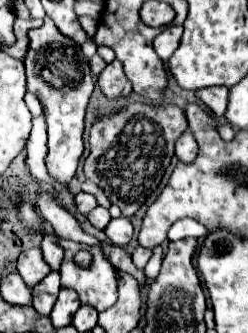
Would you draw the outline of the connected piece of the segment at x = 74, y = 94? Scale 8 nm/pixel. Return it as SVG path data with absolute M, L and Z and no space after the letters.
M45 17L43 27L29 31L29 49L25 55L27 69L27 91L35 93L43 105L47 117L49 133L49 153L47 153L47 171L61 185L69 185L77 171L79 157L83 153L83 117L89 97L93 93L93 77L89 63L85 61L81 49L67 37L63 37L55 23Z

